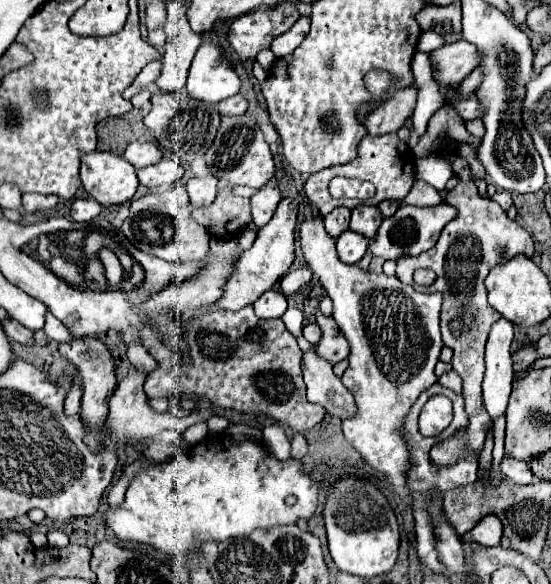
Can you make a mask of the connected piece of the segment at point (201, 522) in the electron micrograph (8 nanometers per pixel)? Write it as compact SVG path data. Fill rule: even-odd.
M221 434L221 436L207 436L203 442L199 442L197 446L193 446L191 452L177 454L175 458L171 458L171 460L163 462L163 464L157 464L157 466L149 468L147 472L143 472L141 476L137 476L129 484L129 488L125 492L125 502L119 508L115 508L115 510L111 510L111 508L107 510L107 528L121 542L143 542L143 544L151 544L151 546L155 546L155 548L171 554L173 558L181 558L181 556L187 556L189 552L193 552L201 542L207 542L207 540L227 540L227 538L237 538L237 536L249 536L255 528L271 528L271 526L279 526L279 524L295 524L301 518L303 520L309 520L313 516L315 508L317 508L317 482L313 478L309 478L307 474L303 474L299 460L289 458L287 462L279 462L279 460L275 460L267 452L265 446L261 446L257 442L241 442L241 444L237 444L237 442L231 440L231 436ZM287 496L295 496L297 498L295 506L287 506L285 504L285 498Z

